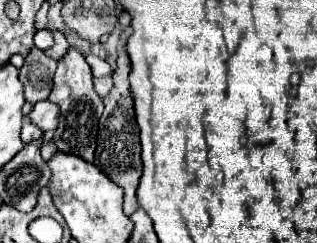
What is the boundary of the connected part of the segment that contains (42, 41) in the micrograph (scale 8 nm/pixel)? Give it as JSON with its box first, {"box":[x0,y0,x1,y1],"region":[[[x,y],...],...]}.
{"box":[34,29,54,49],"region":[[[38,29],[36,31],[36,35],[34,35],[34,45],[38,47],[38,49],[48,49],[50,45],[52,45],[54,41],[52,41],[52,33],[48,31],[48,29]]]}

